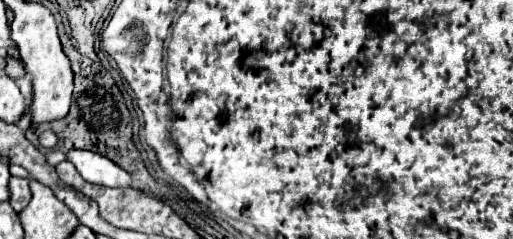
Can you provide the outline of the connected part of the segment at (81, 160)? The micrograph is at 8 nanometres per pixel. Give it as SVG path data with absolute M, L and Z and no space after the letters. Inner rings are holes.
M68 150L66 160L76 166L86 182L102 186L130 186L130 176L108 158L90 150Z

